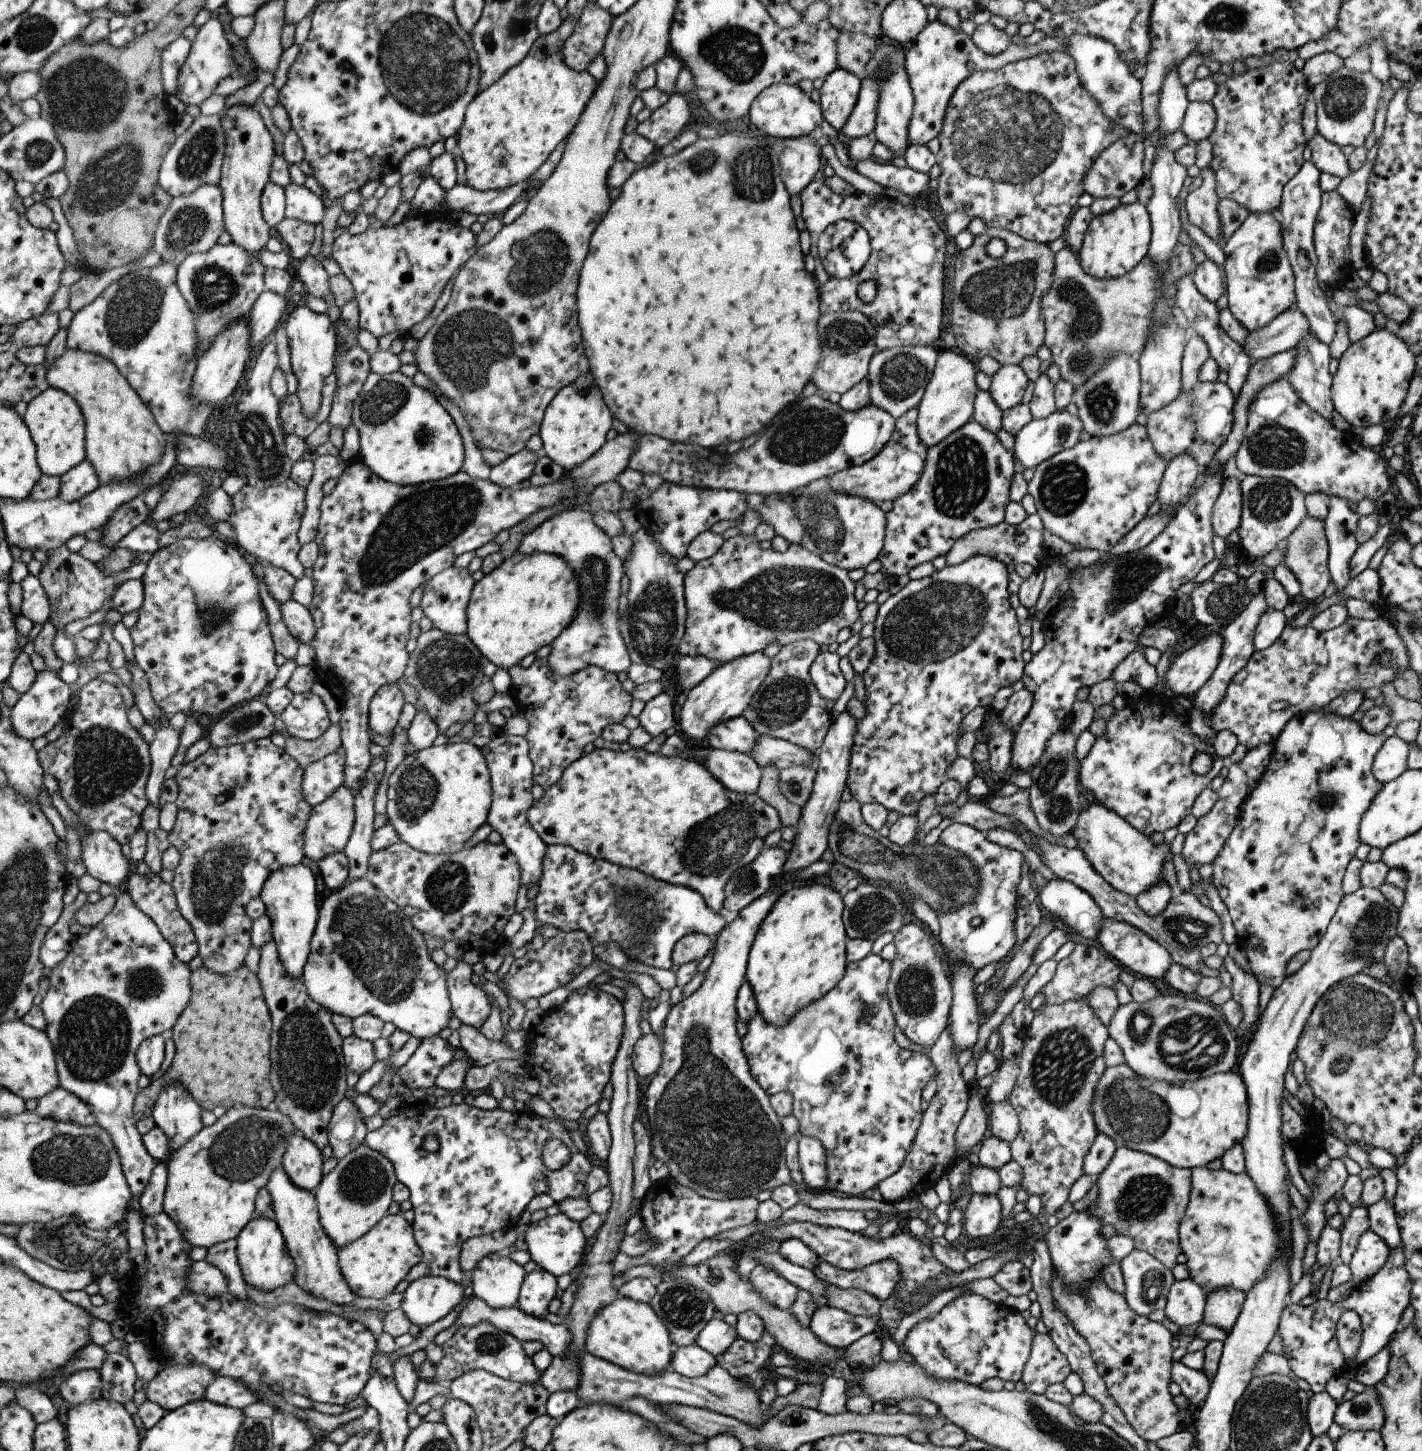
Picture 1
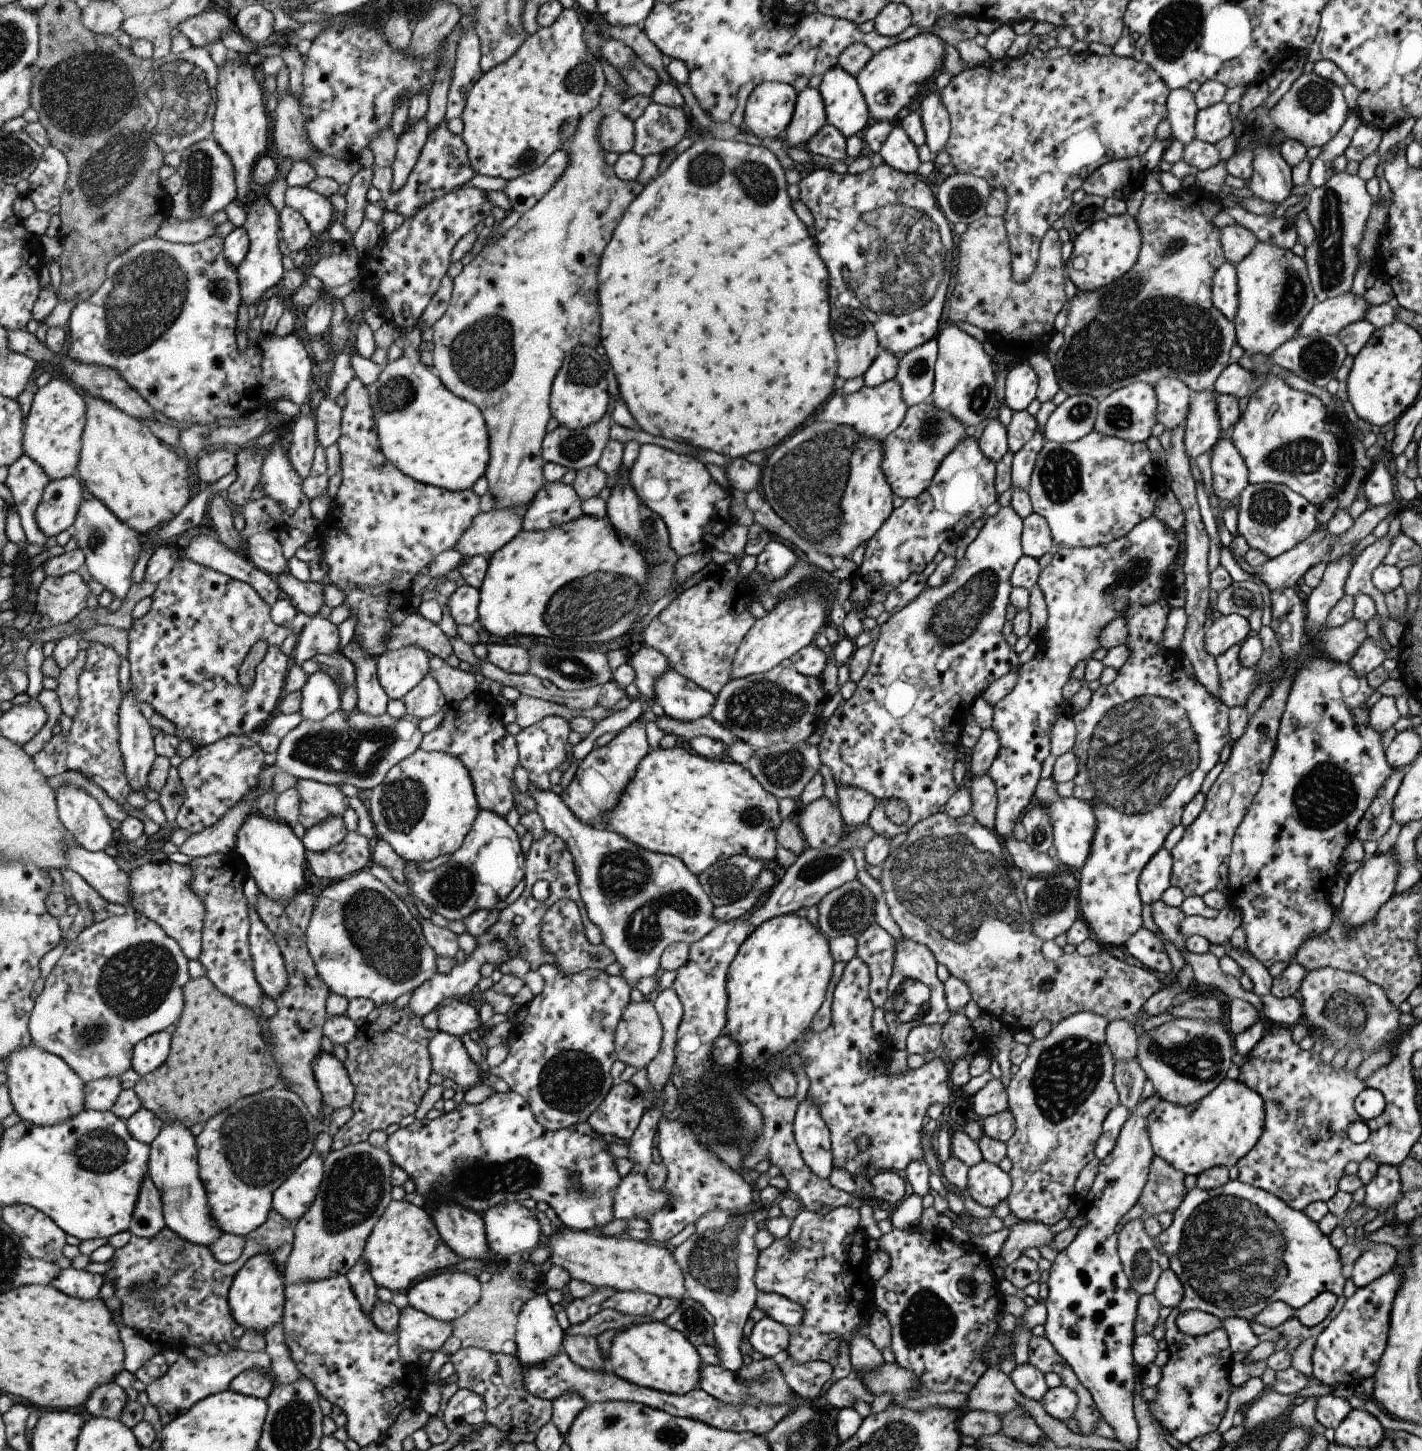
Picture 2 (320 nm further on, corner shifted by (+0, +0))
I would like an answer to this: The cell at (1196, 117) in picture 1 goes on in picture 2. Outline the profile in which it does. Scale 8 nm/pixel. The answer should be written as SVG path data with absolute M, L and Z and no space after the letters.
M1223 101L1198 109L1194 118L1194 138L1206 143L1215 144L1229 133L1237 130L1231 125L1228 104Z

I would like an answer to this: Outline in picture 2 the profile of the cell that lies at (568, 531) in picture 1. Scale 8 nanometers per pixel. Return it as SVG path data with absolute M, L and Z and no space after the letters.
M544 481L522 516L521 529L542 531L565 525L583 515L580 506L580 498L571 484Z

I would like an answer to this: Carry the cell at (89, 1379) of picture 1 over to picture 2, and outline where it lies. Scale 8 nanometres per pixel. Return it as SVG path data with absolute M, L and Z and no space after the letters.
M113 1381L109 1385L95 1389L85 1406L95 1417L119 1419L128 1402L127 1392Z

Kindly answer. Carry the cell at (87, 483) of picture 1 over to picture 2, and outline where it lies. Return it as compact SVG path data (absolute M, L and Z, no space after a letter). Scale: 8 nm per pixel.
M77 475L57 479L47 485L36 512L36 521L39 528L42 528L42 531L48 538L59 536L63 530L71 532L77 518L77 513L79 512L79 507L83 502L83 490L85 488L83 488L81 479Z

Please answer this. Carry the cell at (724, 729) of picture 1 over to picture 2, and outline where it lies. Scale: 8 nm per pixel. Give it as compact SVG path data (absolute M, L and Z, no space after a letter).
M673 669L662 672L654 680L652 690L653 702L659 704L667 716L680 721L706 717L714 701L714 695Z

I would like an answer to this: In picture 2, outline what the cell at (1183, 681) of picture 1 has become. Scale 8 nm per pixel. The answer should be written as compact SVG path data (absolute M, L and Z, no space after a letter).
M1235 613L1220 615L1204 631L1204 649L1215 658L1230 646L1241 644L1249 634L1248 619Z

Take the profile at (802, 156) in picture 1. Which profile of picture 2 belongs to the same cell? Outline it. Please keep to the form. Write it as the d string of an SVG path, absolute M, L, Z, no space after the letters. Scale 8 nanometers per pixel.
M808 85L797 93L794 111L782 134L784 149L802 144L826 122L824 104L818 89Z

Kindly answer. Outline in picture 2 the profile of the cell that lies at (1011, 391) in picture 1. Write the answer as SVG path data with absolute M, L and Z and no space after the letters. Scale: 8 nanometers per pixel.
M1018 363L1006 371L1003 383L1003 404L1011 411L1022 411L1036 398L1037 377L1026 363Z

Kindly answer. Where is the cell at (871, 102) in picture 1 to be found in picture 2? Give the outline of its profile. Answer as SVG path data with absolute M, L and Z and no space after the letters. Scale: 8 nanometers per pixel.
M931 30L915 34L911 39L896 42L873 54L870 61L855 78L866 102L869 116L873 120L893 122L901 108L907 107L917 94L919 86L930 82L935 70L939 70L944 59L946 44Z

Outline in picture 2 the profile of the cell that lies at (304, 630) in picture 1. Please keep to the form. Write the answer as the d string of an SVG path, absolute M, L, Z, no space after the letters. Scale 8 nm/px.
M314 616L309 618L309 622L297 637L297 643L292 653L293 664L297 662L301 665L319 653L341 653L339 646L341 646L341 638L339 638L337 625L323 616Z

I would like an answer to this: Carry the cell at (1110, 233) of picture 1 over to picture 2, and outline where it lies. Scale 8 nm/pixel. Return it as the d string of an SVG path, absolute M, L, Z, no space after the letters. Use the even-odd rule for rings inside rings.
M1127 213L1121 216L1106 215L1104 219L1092 222L1085 230L1076 234L1072 242L1070 257L1064 263L1066 278L1076 290L1094 291L1121 278L1136 261L1140 247L1140 232L1136 220ZM1083 258L1083 268L1075 268Z

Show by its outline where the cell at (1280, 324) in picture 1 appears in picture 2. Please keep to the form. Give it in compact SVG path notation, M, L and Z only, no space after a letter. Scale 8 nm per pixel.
M1350 292L1315 302L1296 335L1336 335L1341 328L1364 318L1368 302Z

